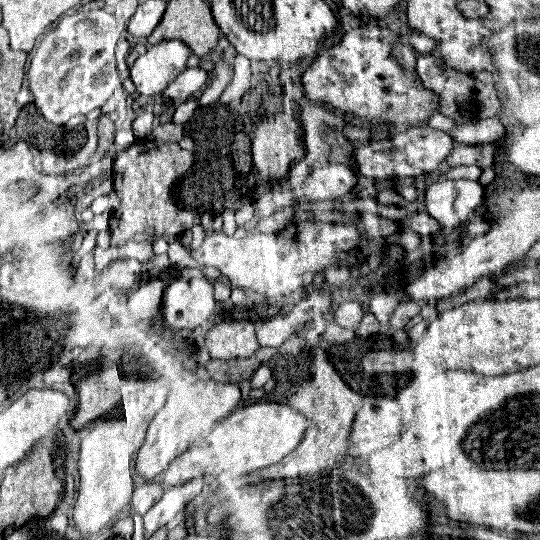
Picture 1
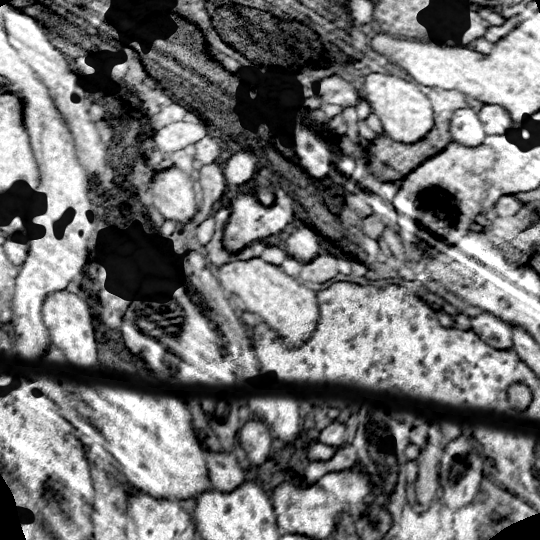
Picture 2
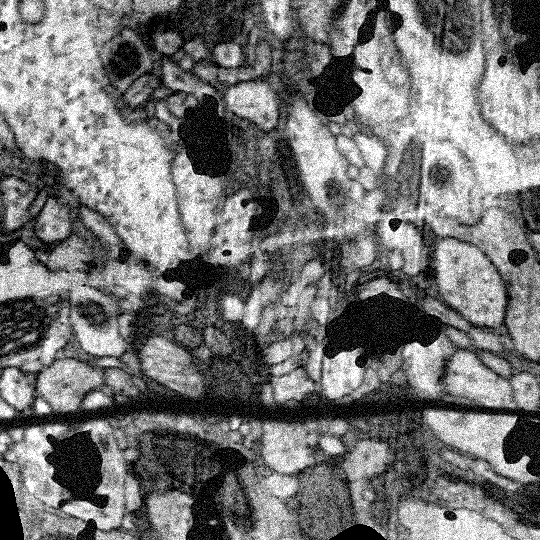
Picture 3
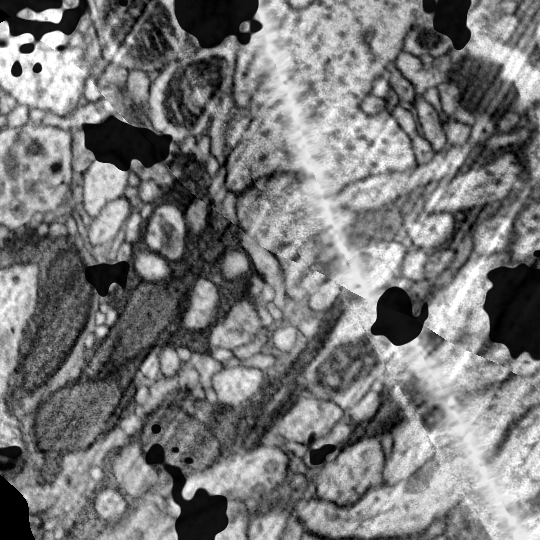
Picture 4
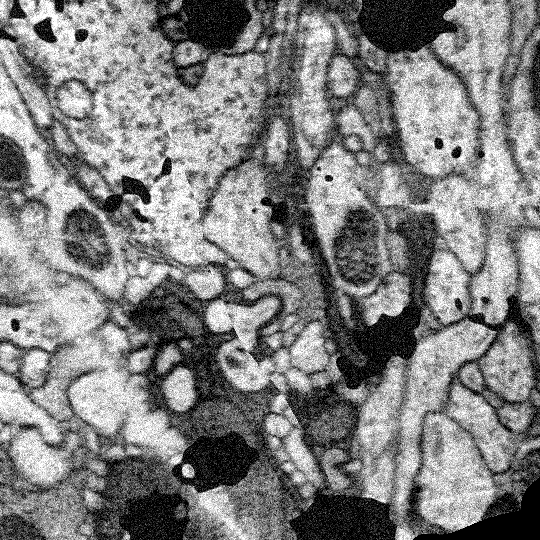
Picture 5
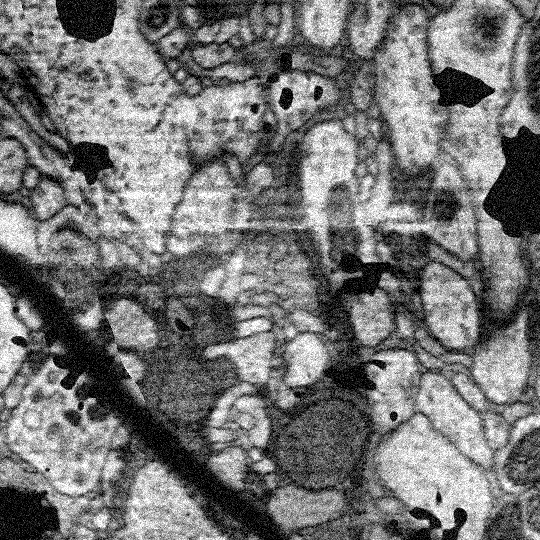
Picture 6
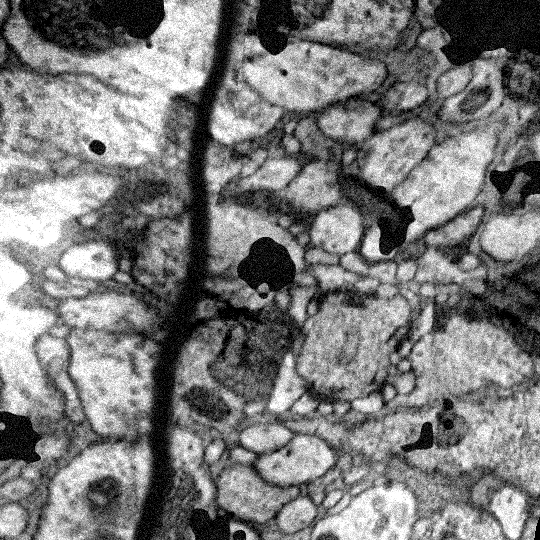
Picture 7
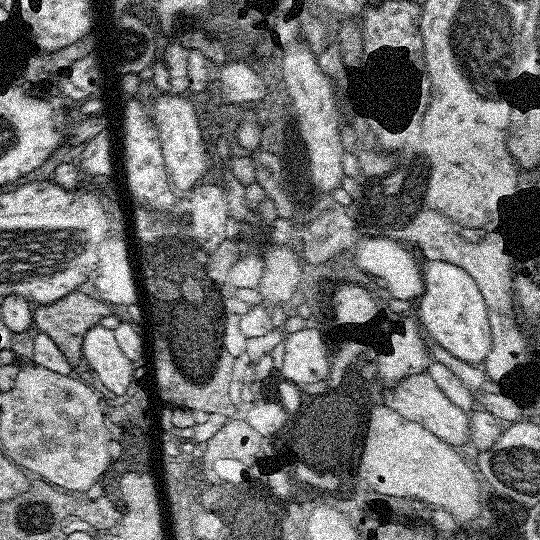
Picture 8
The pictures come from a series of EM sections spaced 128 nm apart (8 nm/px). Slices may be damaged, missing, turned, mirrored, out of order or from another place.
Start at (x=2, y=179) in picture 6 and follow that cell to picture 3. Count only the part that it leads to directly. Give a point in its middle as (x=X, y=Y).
(x=17, y=198)

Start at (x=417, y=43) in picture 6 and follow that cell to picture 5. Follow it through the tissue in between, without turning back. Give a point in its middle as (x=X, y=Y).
(x=439, y=131)

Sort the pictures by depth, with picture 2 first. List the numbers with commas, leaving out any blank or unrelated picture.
2, 5, 4, 6, 3, 8, 1, 7

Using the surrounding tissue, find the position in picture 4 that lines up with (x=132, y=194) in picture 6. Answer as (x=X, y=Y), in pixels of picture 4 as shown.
(x=261, y=125)

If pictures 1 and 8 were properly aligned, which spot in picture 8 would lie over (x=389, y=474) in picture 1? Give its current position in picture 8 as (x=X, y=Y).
(x=510, y=174)

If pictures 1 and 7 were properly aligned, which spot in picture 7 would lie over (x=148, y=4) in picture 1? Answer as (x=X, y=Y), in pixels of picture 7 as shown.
(x=293, y=527)

